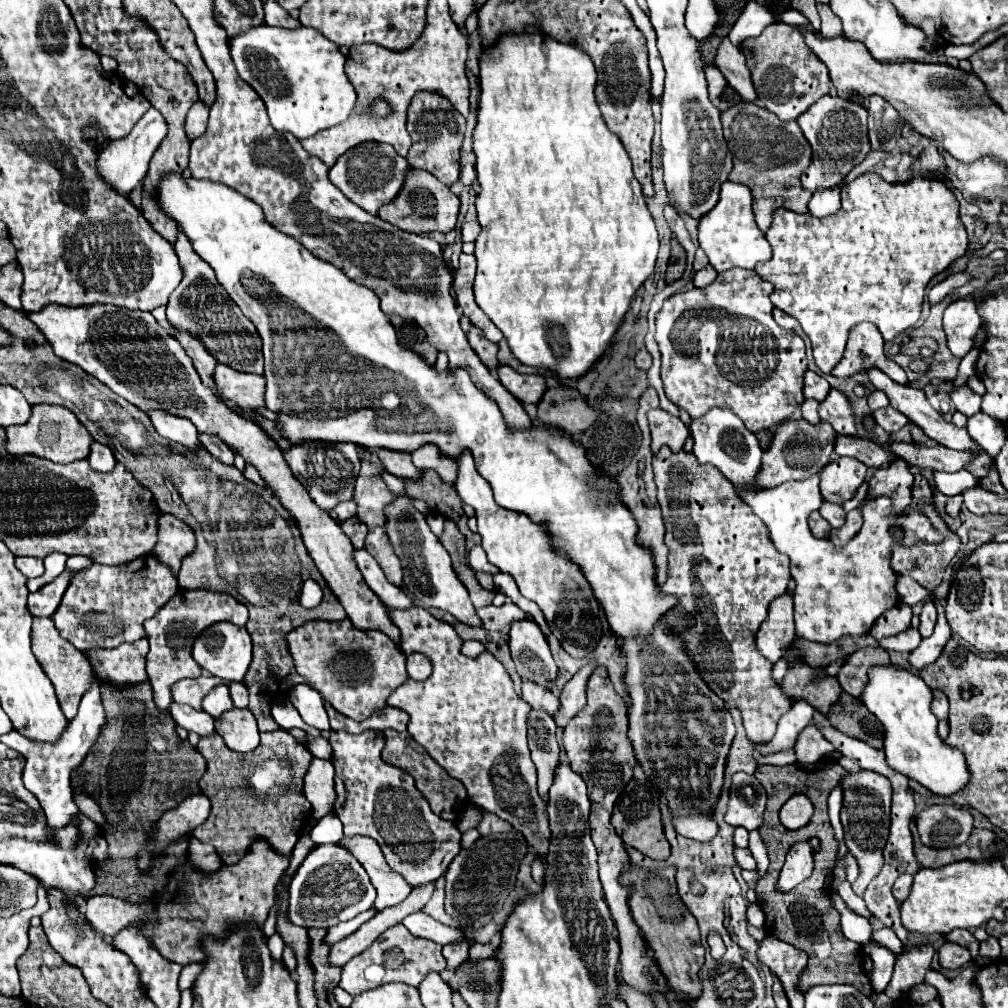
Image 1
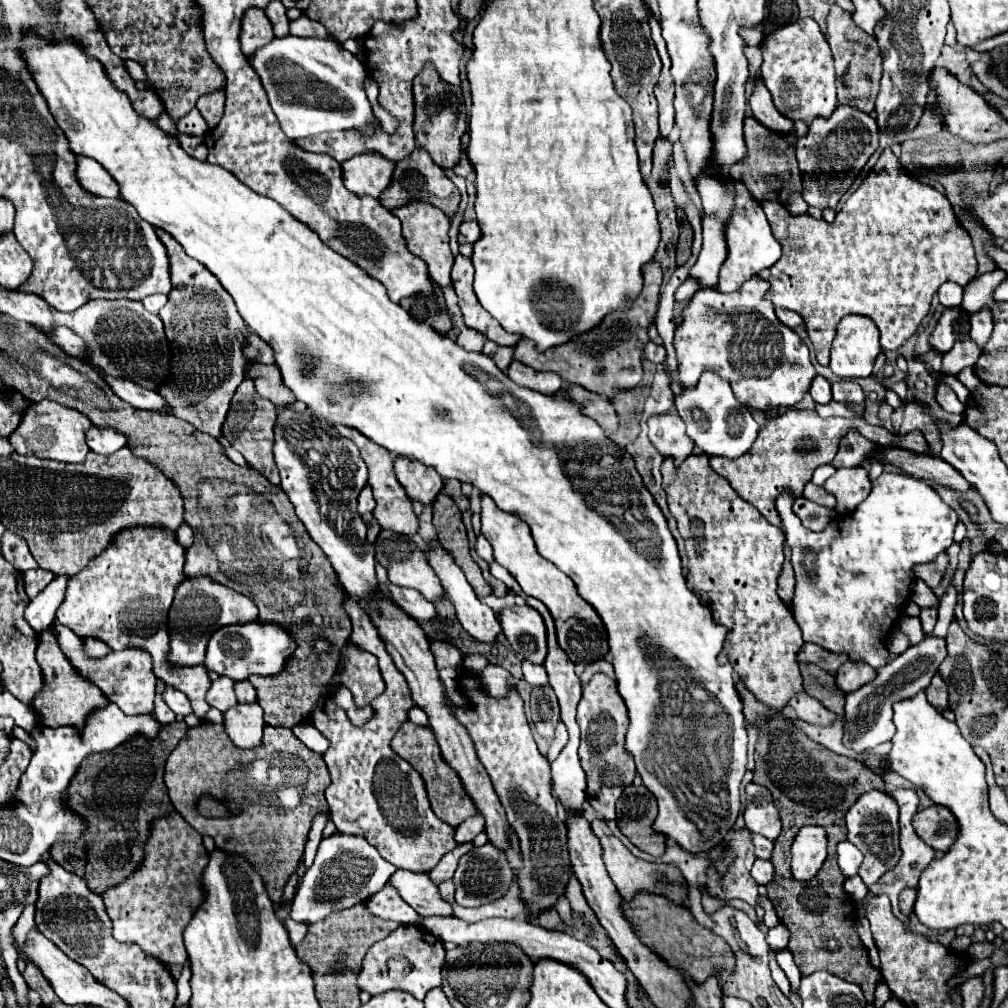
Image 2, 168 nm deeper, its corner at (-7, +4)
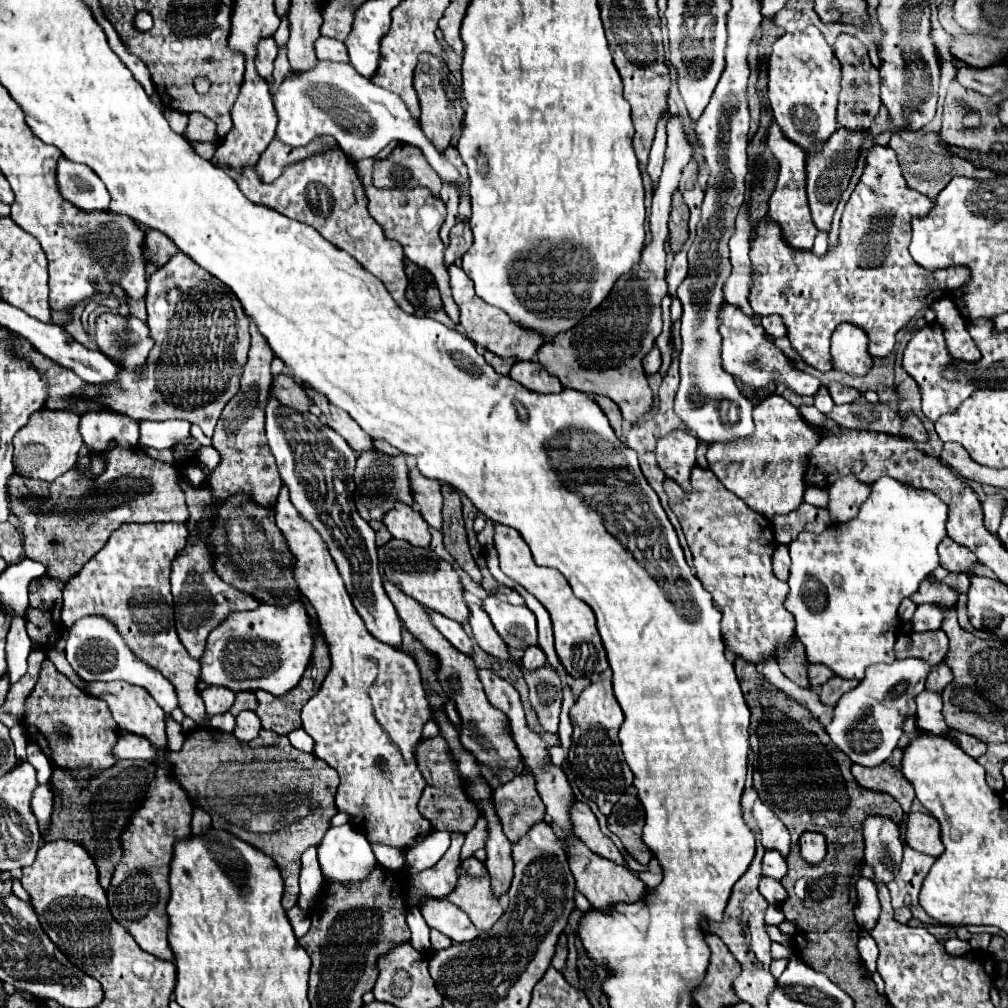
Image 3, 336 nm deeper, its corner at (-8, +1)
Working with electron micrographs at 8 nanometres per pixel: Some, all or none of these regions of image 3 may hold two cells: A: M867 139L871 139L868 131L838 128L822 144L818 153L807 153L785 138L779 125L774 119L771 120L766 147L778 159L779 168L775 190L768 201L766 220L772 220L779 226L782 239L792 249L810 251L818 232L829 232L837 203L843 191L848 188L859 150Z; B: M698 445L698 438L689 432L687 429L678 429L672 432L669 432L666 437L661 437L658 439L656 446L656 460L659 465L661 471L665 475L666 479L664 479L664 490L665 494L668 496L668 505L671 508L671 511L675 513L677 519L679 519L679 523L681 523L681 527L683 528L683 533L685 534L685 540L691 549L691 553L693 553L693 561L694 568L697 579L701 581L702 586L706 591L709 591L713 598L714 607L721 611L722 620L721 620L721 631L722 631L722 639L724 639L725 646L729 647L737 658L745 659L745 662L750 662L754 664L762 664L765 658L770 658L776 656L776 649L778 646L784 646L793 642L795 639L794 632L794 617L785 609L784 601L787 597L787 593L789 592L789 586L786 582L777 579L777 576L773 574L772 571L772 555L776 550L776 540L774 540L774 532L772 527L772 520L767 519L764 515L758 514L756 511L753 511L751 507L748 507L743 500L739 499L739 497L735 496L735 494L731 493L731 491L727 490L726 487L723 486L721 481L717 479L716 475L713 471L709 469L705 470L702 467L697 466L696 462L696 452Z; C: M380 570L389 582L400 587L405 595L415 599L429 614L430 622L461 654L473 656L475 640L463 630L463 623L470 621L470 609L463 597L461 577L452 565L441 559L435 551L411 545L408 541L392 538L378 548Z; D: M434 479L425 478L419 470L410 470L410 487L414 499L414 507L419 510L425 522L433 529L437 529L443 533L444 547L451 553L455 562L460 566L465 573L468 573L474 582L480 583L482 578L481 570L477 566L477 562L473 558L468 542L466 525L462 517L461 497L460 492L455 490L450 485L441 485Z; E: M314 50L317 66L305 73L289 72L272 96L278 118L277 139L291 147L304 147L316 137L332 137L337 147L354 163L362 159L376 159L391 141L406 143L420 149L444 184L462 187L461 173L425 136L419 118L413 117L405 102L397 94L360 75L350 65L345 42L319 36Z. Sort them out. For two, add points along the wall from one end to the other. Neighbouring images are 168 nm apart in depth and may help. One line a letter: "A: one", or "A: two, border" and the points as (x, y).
A: two, border (807, 153), (805, 156), (805, 190), (810, 216), (813, 225), (818, 231)
B: two, border (696, 466), (690, 470), (690, 489), (688, 491), (674, 480), (666, 478)
C: two, border (427, 610), (436, 610), (462, 626)
D: two, border (441, 485), (440, 493), (443, 501), (440, 531)
E: two, border (318, 61), (334, 61), (349, 62)

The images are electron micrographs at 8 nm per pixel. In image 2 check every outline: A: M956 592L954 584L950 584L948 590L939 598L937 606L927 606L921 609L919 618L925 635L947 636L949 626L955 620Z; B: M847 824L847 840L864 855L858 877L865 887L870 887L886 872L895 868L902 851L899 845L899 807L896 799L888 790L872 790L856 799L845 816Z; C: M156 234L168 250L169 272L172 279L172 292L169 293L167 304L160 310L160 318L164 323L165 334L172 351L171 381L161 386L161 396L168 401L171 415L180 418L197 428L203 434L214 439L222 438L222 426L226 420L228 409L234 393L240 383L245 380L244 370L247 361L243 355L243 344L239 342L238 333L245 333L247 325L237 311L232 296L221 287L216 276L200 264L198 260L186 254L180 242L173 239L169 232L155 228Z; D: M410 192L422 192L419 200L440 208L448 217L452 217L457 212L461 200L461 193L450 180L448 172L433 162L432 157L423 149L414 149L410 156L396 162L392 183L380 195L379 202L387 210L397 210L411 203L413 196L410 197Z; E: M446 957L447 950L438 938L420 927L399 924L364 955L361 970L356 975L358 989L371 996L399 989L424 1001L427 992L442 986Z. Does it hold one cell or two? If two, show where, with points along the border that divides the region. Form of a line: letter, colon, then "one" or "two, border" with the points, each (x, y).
A: two, border (936, 606), (938, 614), (936, 623), (931, 631), (932, 634)
B: one
C: one
D: one
E: one

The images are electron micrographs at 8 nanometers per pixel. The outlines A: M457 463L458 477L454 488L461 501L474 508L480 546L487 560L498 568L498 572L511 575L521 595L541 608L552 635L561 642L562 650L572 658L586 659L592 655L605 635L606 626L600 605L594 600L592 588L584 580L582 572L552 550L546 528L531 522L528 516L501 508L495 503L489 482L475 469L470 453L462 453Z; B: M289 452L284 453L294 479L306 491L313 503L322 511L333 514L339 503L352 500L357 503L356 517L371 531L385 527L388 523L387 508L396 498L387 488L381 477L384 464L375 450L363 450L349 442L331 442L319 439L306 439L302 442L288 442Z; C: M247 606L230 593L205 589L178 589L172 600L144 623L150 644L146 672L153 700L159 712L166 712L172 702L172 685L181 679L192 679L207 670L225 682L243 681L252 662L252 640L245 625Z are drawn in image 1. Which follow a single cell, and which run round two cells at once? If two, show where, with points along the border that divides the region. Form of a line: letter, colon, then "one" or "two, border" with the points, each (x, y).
A: one
B: two, border (363, 450), (359, 454), (360, 467), (353, 489), (353, 498)
C: two, border (244, 627), (230, 621), (209, 625), (194, 640), (191, 650), (192, 658), (202, 668)

